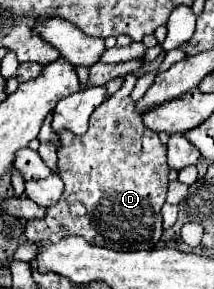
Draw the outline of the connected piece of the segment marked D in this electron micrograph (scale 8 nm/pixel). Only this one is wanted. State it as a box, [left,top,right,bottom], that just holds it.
[25,74,169,250]

